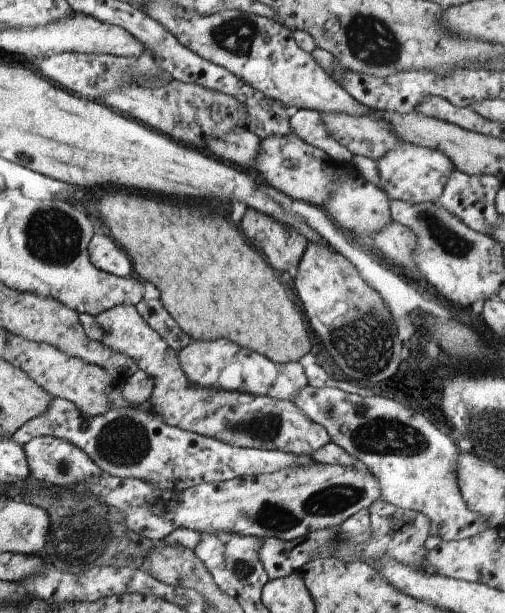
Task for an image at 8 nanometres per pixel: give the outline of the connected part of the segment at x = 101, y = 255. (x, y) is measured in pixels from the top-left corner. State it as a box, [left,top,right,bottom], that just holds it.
[88,233,133,277]

